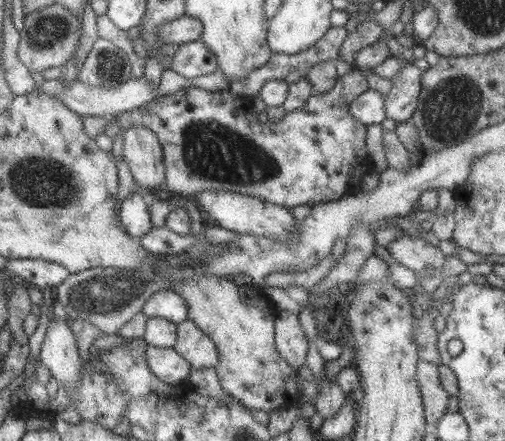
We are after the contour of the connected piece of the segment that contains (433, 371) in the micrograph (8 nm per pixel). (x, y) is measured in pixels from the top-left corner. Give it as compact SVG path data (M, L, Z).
M420 360L417 363L417 380L425 407L425 418L430 425L438 425L447 412L449 396L439 378L439 365Z

